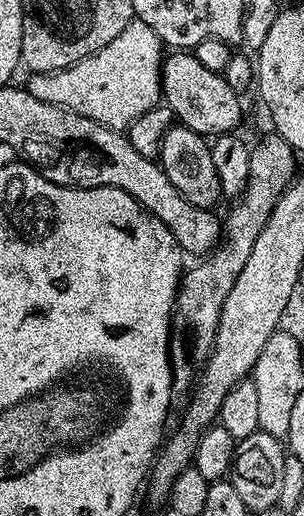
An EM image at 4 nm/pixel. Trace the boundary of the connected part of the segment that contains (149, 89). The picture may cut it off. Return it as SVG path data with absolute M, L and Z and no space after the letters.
M134 21L103 49L80 59L75 65L61 71L42 71L30 74L28 91L39 101L69 107L91 121L99 121L114 129L127 129L143 113L162 102L161 68L163 66L163 44L151 29L151 25Z

